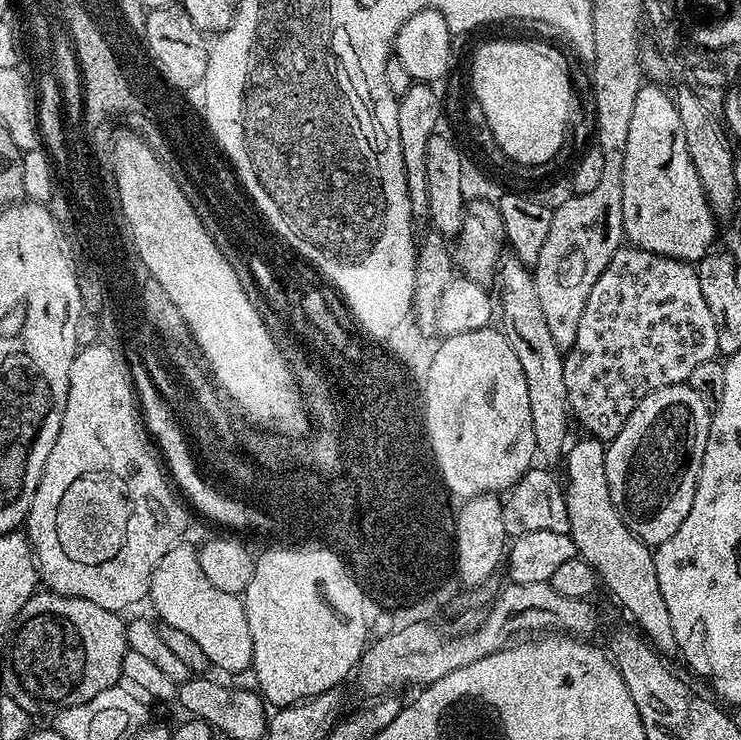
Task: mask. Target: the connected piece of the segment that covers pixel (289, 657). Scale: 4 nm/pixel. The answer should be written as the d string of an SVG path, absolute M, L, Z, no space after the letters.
M290 546L284 548L268 548L261 556L255 557L256 565L254 574L250 578L250 586L242 594L244 609L246 610L246 622L250 626L250 638L252 639L252 666L251 670L256 675L256 688L259 695L269 705L276 708L285 708L287 704L299 704L302 700L311 700L313 696L329 692L331 688L340 688L343 680L353 675L354 669L364 655L366 645L369 643L368 636L368 612L364 609L366 592L362 584L352 575L351 569L345 563L343 556L330 549L313 551L309 548L305 551L296 552Z

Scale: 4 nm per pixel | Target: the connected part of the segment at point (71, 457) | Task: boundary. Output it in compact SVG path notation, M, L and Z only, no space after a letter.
M94 343L88 348L79 349L70 366L70 386L66 398L66 410L62 414L62 422L58 430L58 438L54 442L54 450L50 450L50 458L46 458L46 466L42 470L38 490L30 502L26 521L26 535L32 543L32 551L38 565L39 583L47 591L57 592L60 596L82 598L94 602L94 606L102 606L102 610L110 610L117 614L123 613L125 611L123 608L128 608L131 604L138 603L143 596L145 599L149 595L152 575L158 562L162 562L162 558L175 544L179 544L185 539L184 531L188 528L187 511L189 512L189 509L185 507L181 497L174 491L169 473L162 463L162 457L144 426L144 417L138 407L136 389L133 387L132 373L128 370L127 361L123 355L114 353L110 347L104 344Z

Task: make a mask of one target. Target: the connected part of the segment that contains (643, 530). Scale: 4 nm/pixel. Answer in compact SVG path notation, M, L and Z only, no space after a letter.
M687 383L662 386L662 390L654 390L654 394L646 394L646 398L642 398L642 402L638 402L638 406L634 406L630 418L626 418L622 430L618 430L618 438L607 441L604 457L606 458L606 482L610 486L610 498L618 510L622 522L626 522L628 529L644 544L658 546L662 542L666 542L670 538L670 534L674 534L674 530L678 530L678 526L682 526L682 522L686 522L686 514L690 514L690 506L694 506L694 490L702 466L702 454L706 450L706 438L710 434L711 421L712 412L708 404L702 402L702 398L698 398L698 394L694 394L694 390L690 390Z

